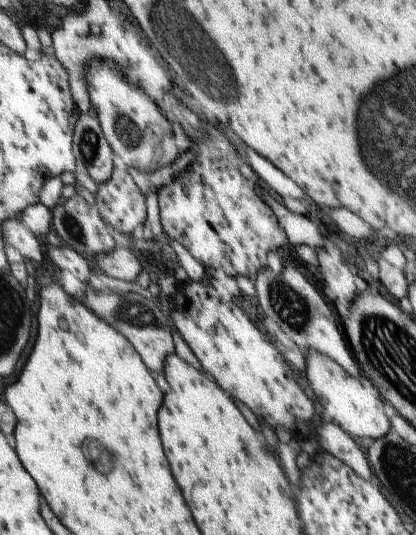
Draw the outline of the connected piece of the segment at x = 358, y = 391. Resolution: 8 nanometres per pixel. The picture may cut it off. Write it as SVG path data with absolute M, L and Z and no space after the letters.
M309 349L306 356L306 374L315 396L319 397L325 408L326 419L339 425L353 438L373 438L385 436L392 430L390 418L385 414L385 404L379 396L379 390L363 376L349 374L337 361L318 350Z

